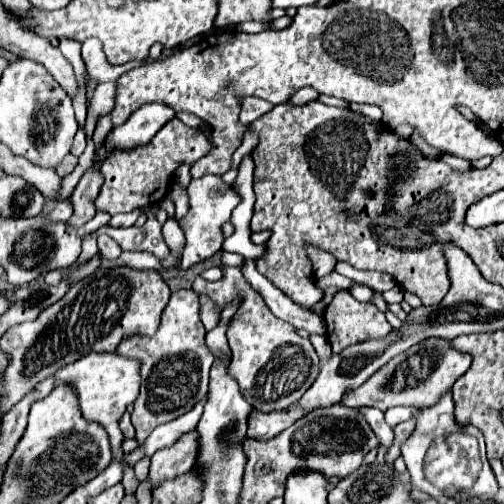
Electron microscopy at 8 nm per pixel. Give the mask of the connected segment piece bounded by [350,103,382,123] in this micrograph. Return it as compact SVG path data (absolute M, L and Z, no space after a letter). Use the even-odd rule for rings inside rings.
M350 103L350 109L360 113L360 115L364 115L364 117L368 117L368 119L372 119L374 123L378 123L380 117L382 117L382 111L376 105L356 105L356 103Z

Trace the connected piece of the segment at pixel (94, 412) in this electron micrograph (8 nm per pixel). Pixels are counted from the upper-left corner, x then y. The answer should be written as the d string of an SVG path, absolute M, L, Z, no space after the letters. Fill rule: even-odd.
M88 353L82 359L64 365L64 369L58 369L58 373L54 375L56 383L66 383L74 389L74 393L78 395L78 403L80 403L84 419L86 421L96 421L108 431L110 445L116 449L116 453L112 453L112 457L124 465L122 485L124 485L126 493L134 493L138 489L140 481L134 475L134 469L130 469L124 463L124 453L122 453L124 435L118 429L118 419L126 411L126 407L130 403L134 403L134 399L138 397L138 387L140 387L140 373L138 371L140 371L138 361L126 359L118 353Z

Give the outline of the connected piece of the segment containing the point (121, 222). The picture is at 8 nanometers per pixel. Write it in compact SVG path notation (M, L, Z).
M135 209L130 213L116 214L114 216L111 216L110 220L106 225L110 225L116 228L119 227L129 228L135 224L140 214L141 214L141 209Z

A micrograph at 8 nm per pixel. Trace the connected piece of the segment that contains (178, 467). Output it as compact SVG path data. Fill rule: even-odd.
M196 431L182 435L172 447L156 451L152 455L150 473L148 473L148 479L146 479L150 489L160 485L160 481L166 481L166 479L180 477L180 475L188 473L194 467L196 451L198 451Z

